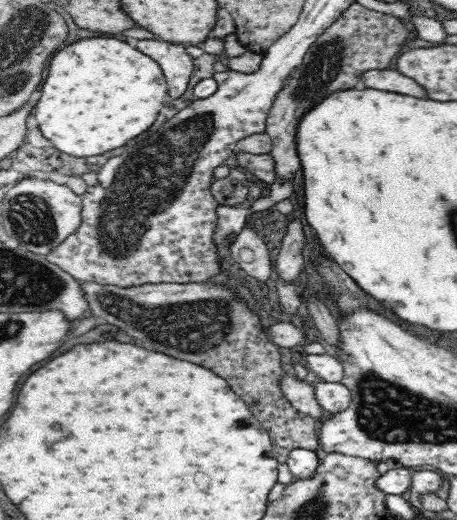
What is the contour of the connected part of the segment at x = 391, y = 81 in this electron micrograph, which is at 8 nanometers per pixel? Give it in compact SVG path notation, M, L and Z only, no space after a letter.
M368 70L362 74L362 82L364 82L364 88L374 88L374 90L382 90L382 92L398 92L404 96L430 100L424 86L420 86L412 78L400 74L398 70Z

